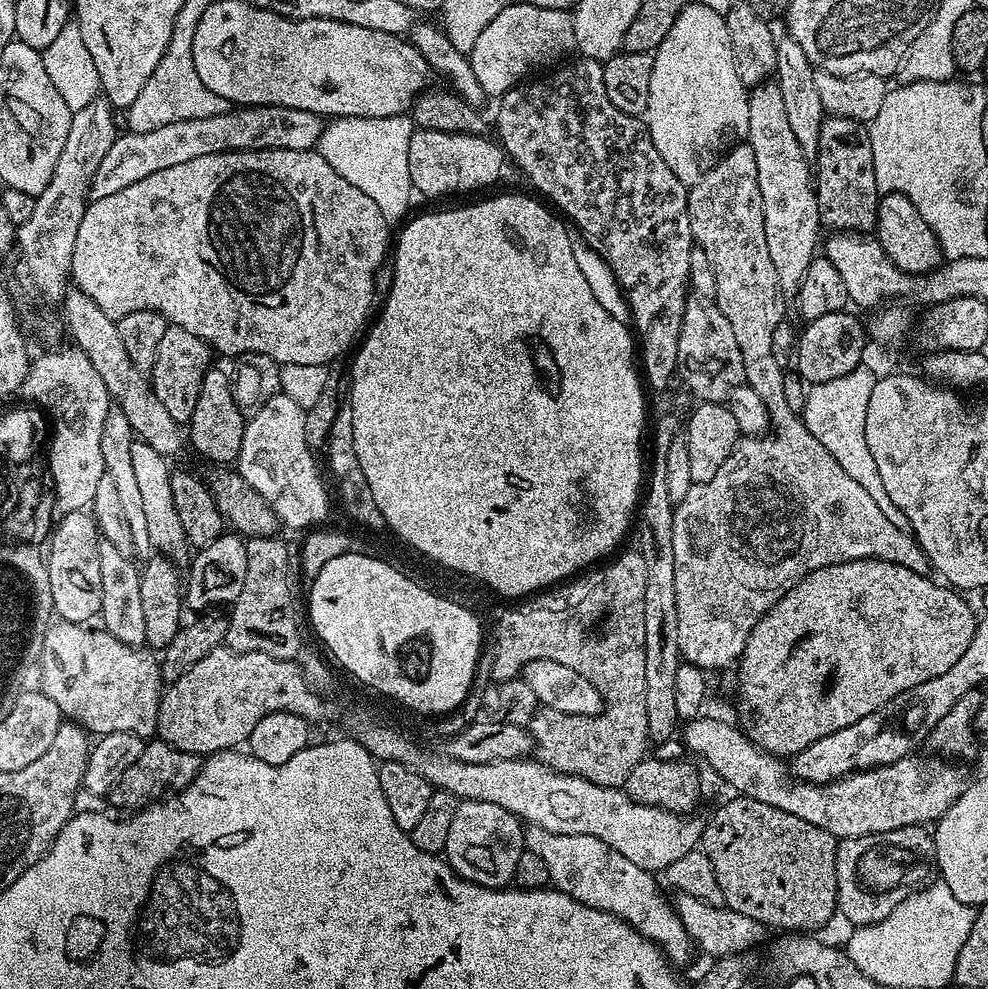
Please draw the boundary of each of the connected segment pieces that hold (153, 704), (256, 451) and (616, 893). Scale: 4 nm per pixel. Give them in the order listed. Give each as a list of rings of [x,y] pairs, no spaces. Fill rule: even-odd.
[[[65,620],[53,622],[48,625],[46,630],[46,642],[42,646],[40,663],[38,665],[38,688],[39,691],[46,694],[46,698],[51,698],[53,702],[60,707],[61,713],[71,721],[77,722],[86,729],[93,737],[99,738],[108,734],[114,734],[115,731],[132,731],[143,738],[152,738],[156,736],[156,723],[158,722],[158,706],[162,695],[162,677],[160,675],[160,660],[155,651],[149,650],[144,646],[118,642],[109,632],[101,630],[99,627],[85,626],[83,624],[71,624]]]
[[[283,394],[271,396],[261,408],[255,409],[247,417],[242,434],[242,448],[238,458],[234,461],[235,471],[240,477],[268,503],[268,507],[274,510],[274,514],[280,519],[281,525],[287,528],[311,529],[320,526],[328,516],[328,492],[324,489],[324,480],[320,477],[320,468],[308,449],[308,420],[306,410],[298,406],[298,402],[286,398]]]
[[[532,826],[525,831],[524,843],[527,851],[542,854],[542,859],[546,861],[546,867],[550,870],[551,887],[558,889],[559,892],[570,894],[570,898],[574,898],[586,906],[594,906],[603,912],[621,916],[631,928],[638,930],[638,934],[642,934],[650,942],[657,944],[673,965],[679,966],[691,958],[692,952],[694,953],[694,945],[690,934],[686,934],[686,926],[682,926],[673,901],[667,900],[660,893],[660,888],[656,885],[657,877],[653,873],[634,866],[634,862],[630,862],[630,858],[618,854],[618,850],[606,846],[606,842],[602,842],[590,834],[554,834],[550,830]]]

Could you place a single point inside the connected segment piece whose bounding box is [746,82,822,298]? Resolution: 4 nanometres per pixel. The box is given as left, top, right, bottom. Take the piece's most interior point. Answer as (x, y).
(785, 175)

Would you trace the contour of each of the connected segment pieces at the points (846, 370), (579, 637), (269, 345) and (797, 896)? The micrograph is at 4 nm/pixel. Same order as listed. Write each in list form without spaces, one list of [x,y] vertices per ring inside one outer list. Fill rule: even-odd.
[[[845,310],[834,314],[822,314],[822,318],[814,318],[807,321],[799,333],[795,345],[794,371],[808,386],[830,382],[834,378],[842,378],[842,374],[850,374],[850,370],[861,367],[864,356],[864,336],[866,340],[866,328],[860,325],[856,316],[851,316],[851,311]]]
[[[638,550],[632,552],[621,551],[613,564],[605,563],[605,568],[597,567],[595,570],[589,571],[587,574],[577,575],[575,578],[569,579],[567,582],[561,583],[559,586],[553,586],[539,594],[533,595],[531,598],[521,599],[513,608],[508,608],[500,616],[500,621],[496,624],[496,653],[492,656],[492,680],[499,682],[501,680],[514,680],[523,673],[524,668],[530,662],[535,660],[553,660],[554,662],[562,662],[562,666],[570,666],[570,670],[578,670],[578,674],[582,674],[587,680],[601,682],[604,680],[602,695],[604,698],[604,709],[598,715],[576,715],[565,714],[562,711],[556,711],[553,708],[539,709],[536,716],[528,726],[529,732],[533,738],[534,754],[537,760],[552,768],[556,772],[568,773],[571,776],[586,778],[595,785],[606,786],[607,788],[623,787],[626,778],[629,777],[630,771],[634,770],[634,766],[647,755],[646,748],[650,746],[648,738],[648,723],[646,722],[646,621],[645,621],[645,603],[646,603],[646,574],[648,567],[642,558],[642,554]]]
[[[253,148],[251,152],[202,154],[198,158],[190,158],[190,162],[166,166],[166,170],[149,174],[126,186],[126,190],[118,190],[118,194],[106,194],[106,198],[91,201],[85,207],[82,222],[78,225],[78,238],[74,238],[70,280],[111,320],[121,320],[126,314],[134,314],[134,310],[146,310],[147,304],[162,306],[162,310],[170,314],[172,308],[176,310],[176,306],[182,306],[182,302],[200,302],[196,308],[200,308],[200,318],[208,318],[208,328],[196,328],[196,336],[205,340],[209,348],[219,355],[221,352],[224,356],[235,358],[247,352],[255,352],[274,358],[279,365],[328,366],[331,360],[338,359],[348,347],[351,349],[361,339],[373,315],[372,295],[376,292],[376,271],[383,264],[385,267],[390,252],[388,231],[388,220],[382,218],[382,210],[378,210],[377,204],[367,194],[362,194],[358,186],[350,186],[350,182],[346,182],[346,178],[342,178],[342,174],[338,174],[338,170],[334,170],[334,166],[330,166],[330,162],[326,162],[319,151]],[[172,278],[174,296],[168,296],[168,284],[172,286]]]
[[[739,794],[733,795],[731,798],[733,800],[726,801],[712,817],[707,817],[702,837],[702,849],[707,858],[710,858],[710,863],[714,866],[714,874],[717,876],[717,884],[720,887],[719,899],[738,914],[746,914],[746,918],[754,918],[754,922],[763,924],[765,929],[782,928],[782,932],[786,934],[811,933],[813,931],[811,928],[820,928],[832,915],[835,917],[838,912],[836,898],[837,837],[832,836],[826,830],[822,830],[822,826],[814,826],[794,814],[786,814],[786,810],[778,810],[778,806],[770,806],[766,802],[758,802],[754,798]]]

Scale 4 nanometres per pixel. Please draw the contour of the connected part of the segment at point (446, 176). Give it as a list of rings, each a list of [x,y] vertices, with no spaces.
[[[421,128],[413,131],[410,138],[410,178],[412,187],[424,196],[452,196],[455,192],[476,192],[479,188],[488,188],[504,172],[506,153],[495,139],[487,140],[487,135],[481,134],[446,134],[442,130]]]

